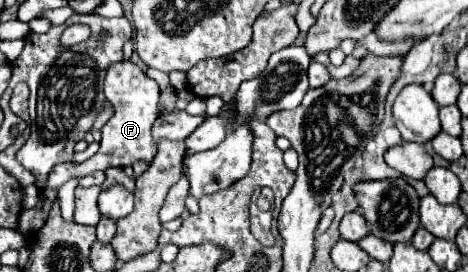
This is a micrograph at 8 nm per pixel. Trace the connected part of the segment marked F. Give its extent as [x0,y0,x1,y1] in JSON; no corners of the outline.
[47,61,159,189]

